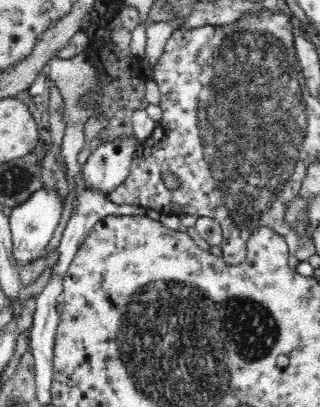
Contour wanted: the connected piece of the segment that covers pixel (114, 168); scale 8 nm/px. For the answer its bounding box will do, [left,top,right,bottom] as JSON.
[80,138,136,199]

